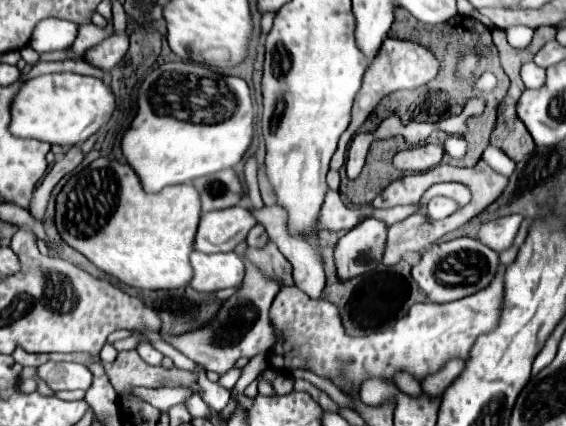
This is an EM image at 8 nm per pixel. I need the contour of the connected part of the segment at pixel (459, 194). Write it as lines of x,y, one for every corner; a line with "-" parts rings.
448,182
448,184
434,184
432,188
432,196
448,196
452,200
458,202
458,206
466,206
468,204
468,188
464,184
458,184
458,182

